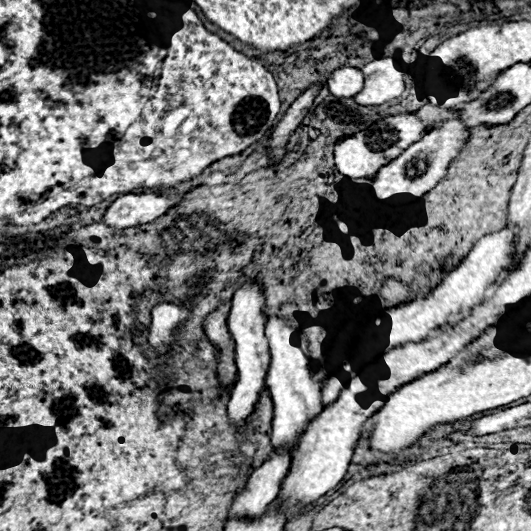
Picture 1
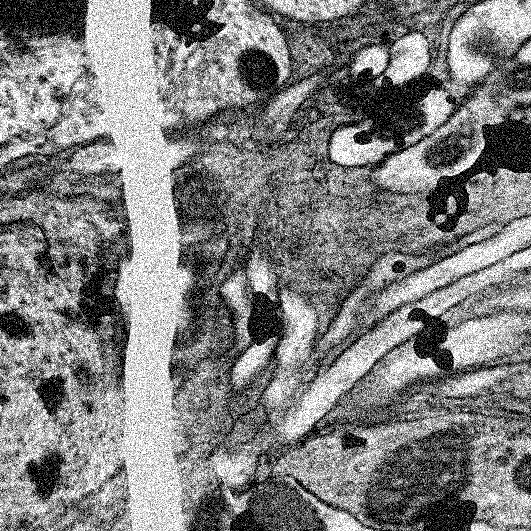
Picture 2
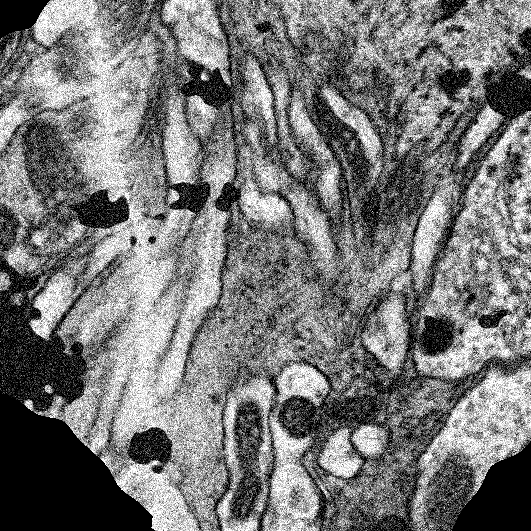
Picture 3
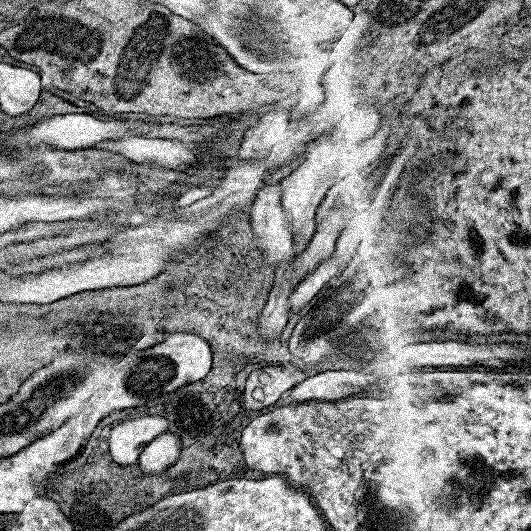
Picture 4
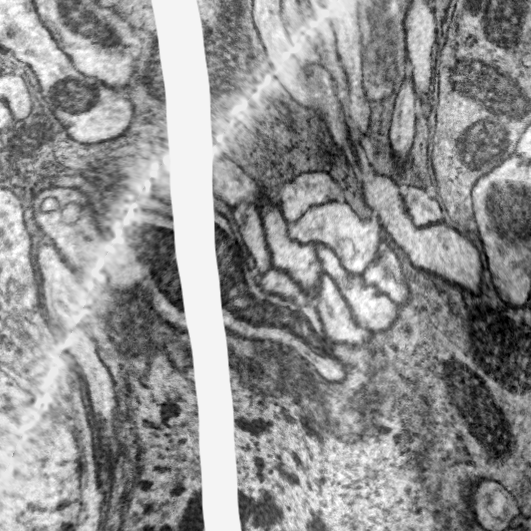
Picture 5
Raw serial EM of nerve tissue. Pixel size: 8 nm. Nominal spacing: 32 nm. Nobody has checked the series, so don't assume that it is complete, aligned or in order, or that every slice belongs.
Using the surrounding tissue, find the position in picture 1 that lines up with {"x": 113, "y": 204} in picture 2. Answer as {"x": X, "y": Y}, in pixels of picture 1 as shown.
{"x": 146, "y": 252}

